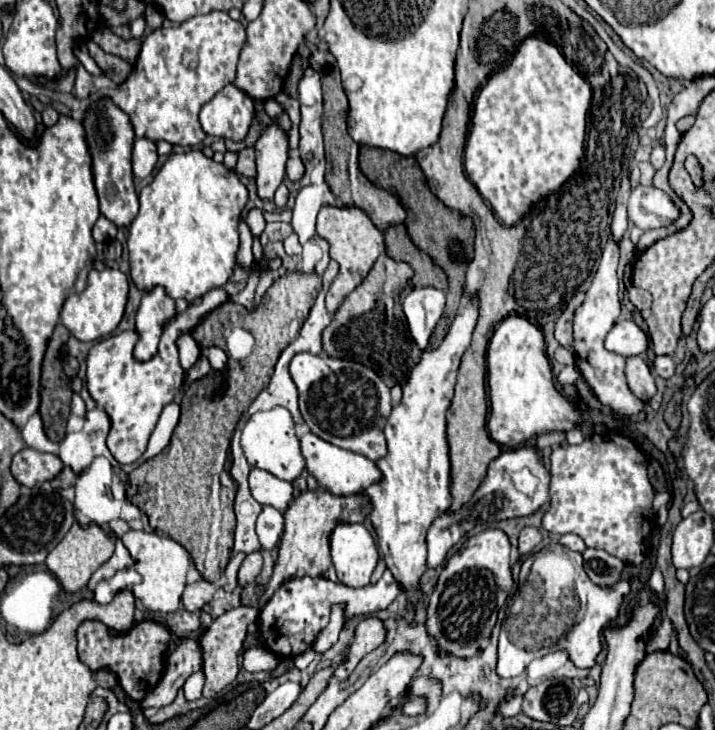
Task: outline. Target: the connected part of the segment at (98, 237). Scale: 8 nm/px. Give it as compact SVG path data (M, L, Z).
M103 215L97 219L97 223L95 223L95 227L93 227L93 239L97 241L97 243L105 243L105 241L109 241L109 239L115 239L115 235L117 235L117 227L109 221L109 219L105 219Z

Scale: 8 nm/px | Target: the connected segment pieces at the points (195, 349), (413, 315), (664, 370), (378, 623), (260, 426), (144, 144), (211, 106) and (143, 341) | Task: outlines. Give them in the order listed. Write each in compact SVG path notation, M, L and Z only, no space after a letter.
M181 335L177 339L177 345L179 345L179 357L181 357L181 367L183 369L189 369L197 359L199 359L199 345L195 343L195 339L191 335Z
M413 287L403 297L403 313L415 345L423 351L429 343L431 331L445 309L445 293L435 287Z
M667 355L655 357L655 361L653 361L653 373L657 377L661 377L661 379L669 379L675 373L675 363Z
M367 617L359 623L359 627L355 629L355 641L351 643L351 647L347 649L349 661L337 667L337 681L347 681L347 677L353 673L353 669L357 667L357 663L371 651L375 651L377 647L381 647L385 643L385 635L387 629L383 625L381 619L377 617Z
M273 407L269 411L257 411L251 415L247 425L241 433L241 447L247 457L247 461L263 471L269 471L271 475L293 481L299 477L299 473L305 469L305 461L299 449L299 439L295 435L295 423L291 419L291 413L283 407Z
M137 139L133 145L133 175L139 179L145 179L147 175L151 175L151 171L157 165L157 151L155 151L155 143L151 143L149 139Z
M225 85L207 105L203 105L199 119L207 135L243 141L251 127L253 113L253 99L235 85Z
M153 287L143 293L141 307L137 313L137 333L139 343L133 351L137 361L147 361L157 353L159 337L161 337L161 323L173 319L175 315L175 301L163 287Z

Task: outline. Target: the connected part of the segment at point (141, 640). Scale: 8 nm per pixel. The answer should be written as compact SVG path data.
M83 621L77 629L77 651L83 665L87 665L93 673L97 671L113 671L117 675L119 685L133 701L143 701L161 681L165 671L165 651L169 645L169 629L155 621L135 623L125 633L109 631L101 621Z

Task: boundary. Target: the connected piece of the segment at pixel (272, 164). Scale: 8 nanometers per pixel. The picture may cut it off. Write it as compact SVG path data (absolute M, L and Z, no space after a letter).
M277 123L267 127L259 141L255 143L257 149L257 195L263 201L273 201L273 195L279 183L285 177L285 161L289 155L287 137L279 129Z

